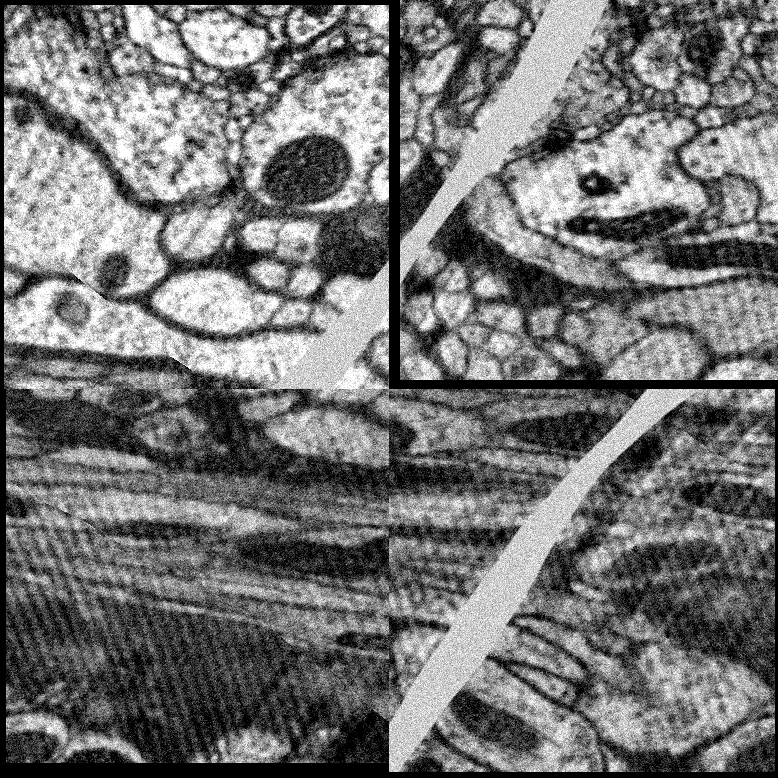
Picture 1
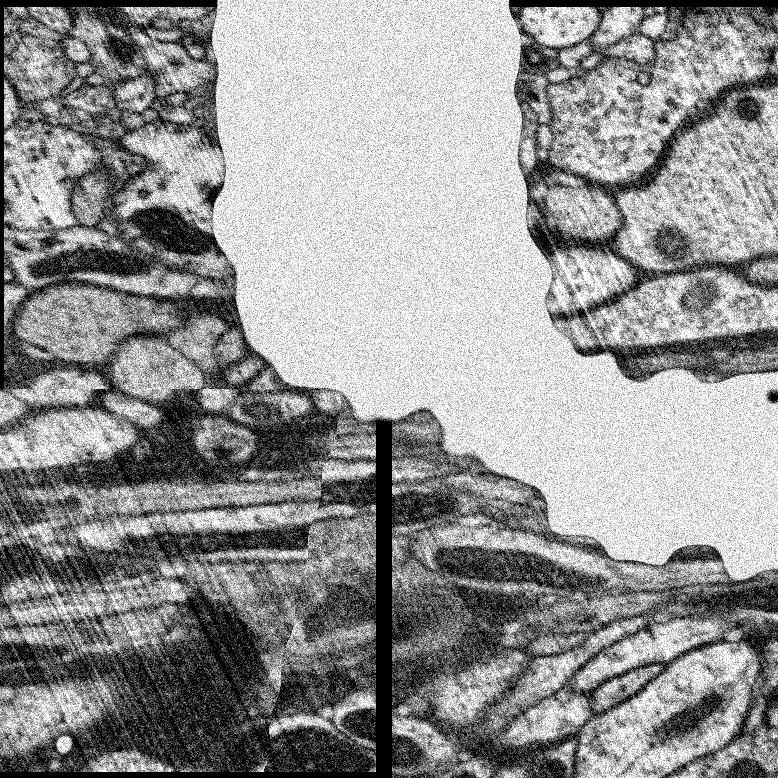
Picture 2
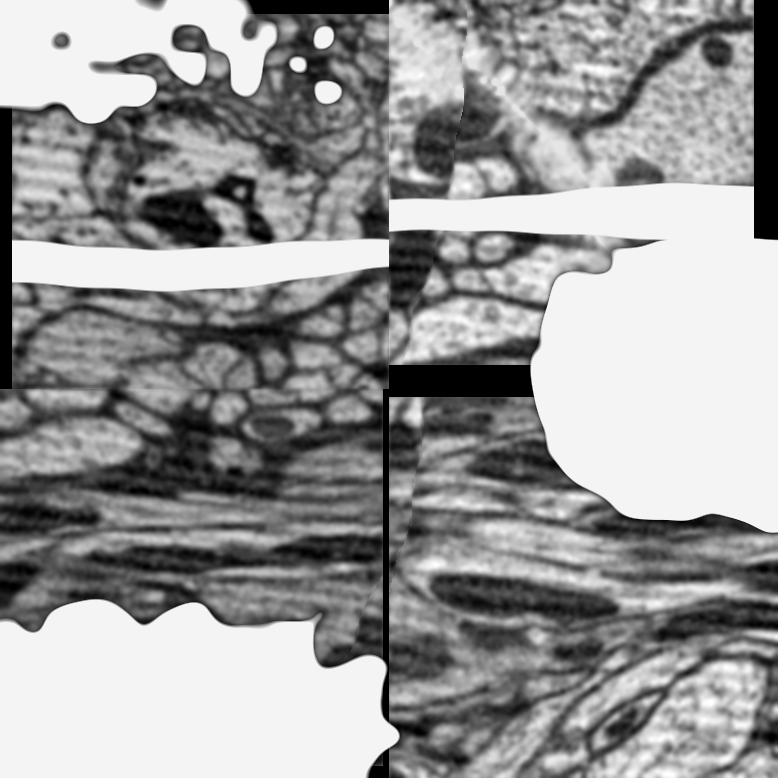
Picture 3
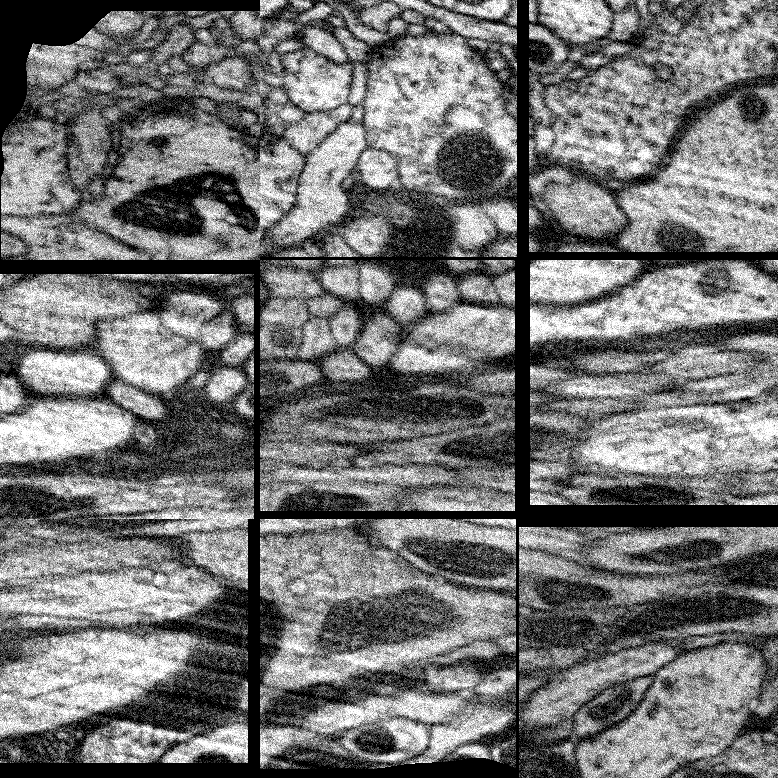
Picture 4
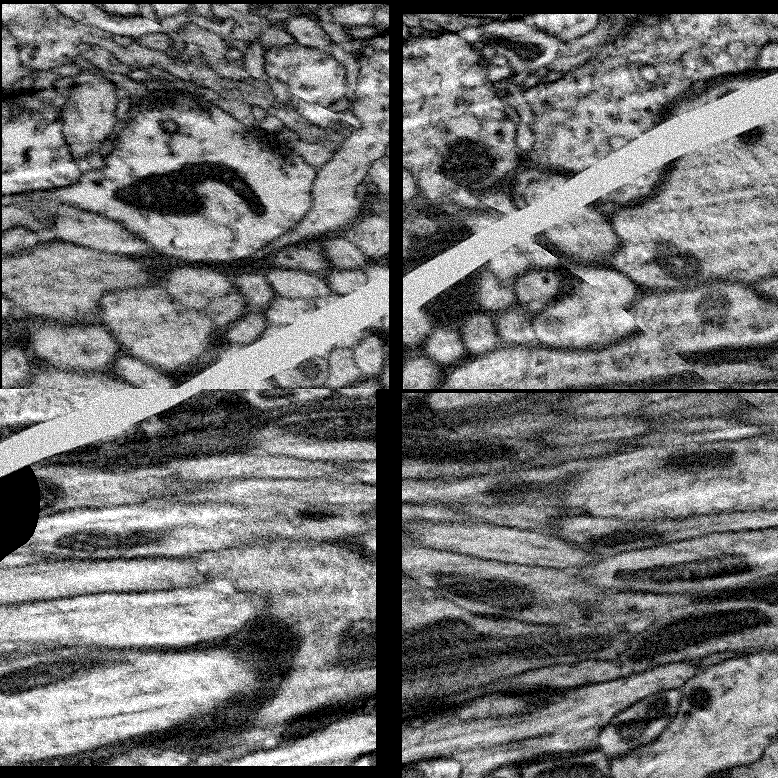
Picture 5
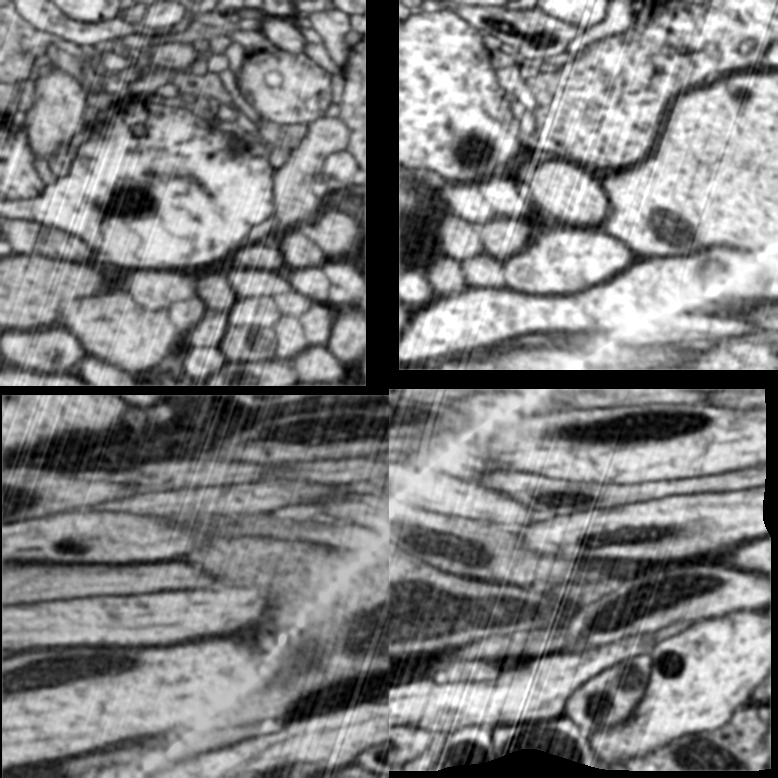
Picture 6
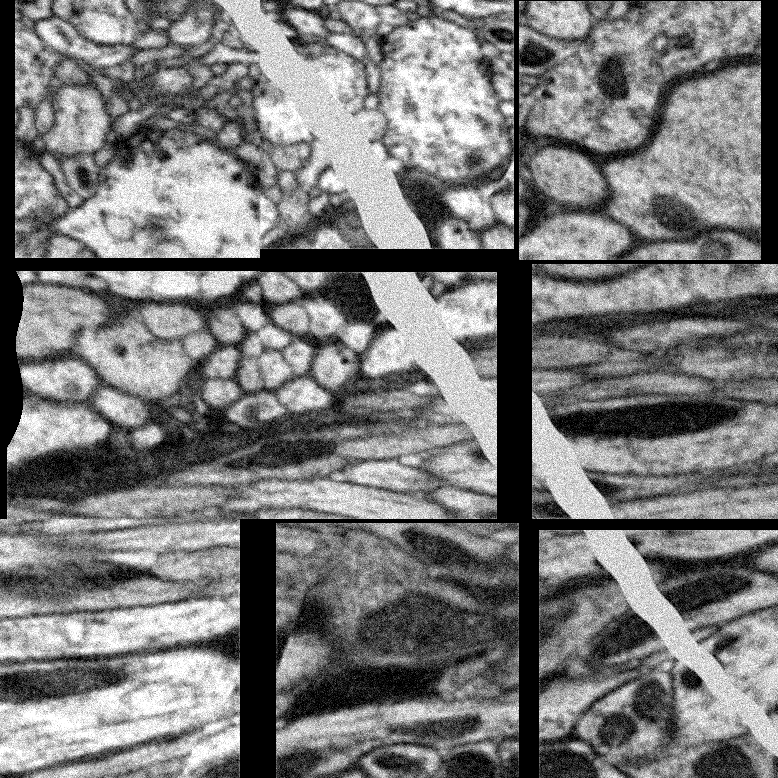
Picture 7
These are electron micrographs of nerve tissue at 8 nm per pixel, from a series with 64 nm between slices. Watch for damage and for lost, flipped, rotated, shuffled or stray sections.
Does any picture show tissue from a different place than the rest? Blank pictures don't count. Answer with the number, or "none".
none

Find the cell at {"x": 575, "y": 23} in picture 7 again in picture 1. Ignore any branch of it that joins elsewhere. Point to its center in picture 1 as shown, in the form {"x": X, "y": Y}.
{"x": 215, "y": 38}

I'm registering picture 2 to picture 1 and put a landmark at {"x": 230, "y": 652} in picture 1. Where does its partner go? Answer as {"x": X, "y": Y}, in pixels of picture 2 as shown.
{"x": 147, "y": 680}

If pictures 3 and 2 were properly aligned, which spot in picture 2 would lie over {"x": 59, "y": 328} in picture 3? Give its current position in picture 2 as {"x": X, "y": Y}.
{"x": 44, "y": 302}

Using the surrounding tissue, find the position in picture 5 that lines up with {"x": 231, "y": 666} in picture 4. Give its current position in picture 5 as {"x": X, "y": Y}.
{"x": 251, "y": 696}

